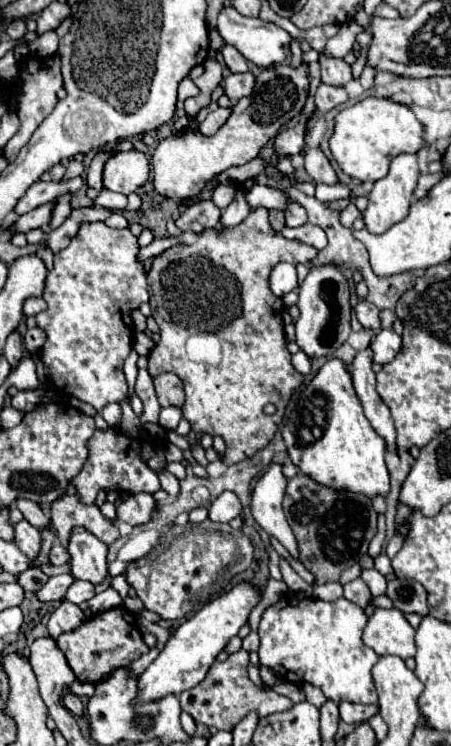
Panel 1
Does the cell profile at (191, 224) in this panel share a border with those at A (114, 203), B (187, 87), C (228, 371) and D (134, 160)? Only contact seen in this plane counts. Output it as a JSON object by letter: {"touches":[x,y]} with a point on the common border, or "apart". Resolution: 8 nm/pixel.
{"A":"apart","B":"apart","C":{"touches":[206,229]},"D":"apart"}

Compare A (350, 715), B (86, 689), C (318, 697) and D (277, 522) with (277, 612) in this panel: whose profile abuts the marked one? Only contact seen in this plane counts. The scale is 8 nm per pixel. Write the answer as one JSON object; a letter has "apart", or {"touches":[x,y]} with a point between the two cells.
{"A":{"touches":[358,702]},"B":"apart","C":{"touches":[316,686]},"D":"apart"}

